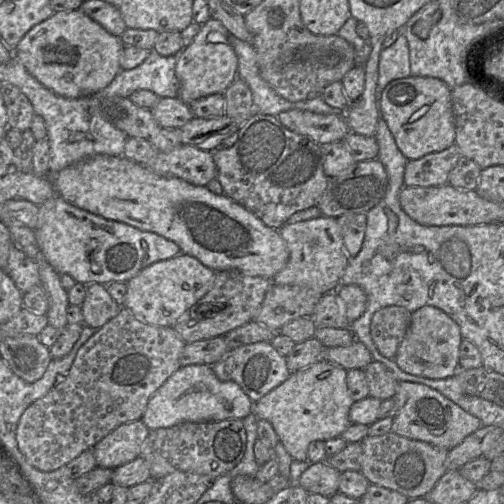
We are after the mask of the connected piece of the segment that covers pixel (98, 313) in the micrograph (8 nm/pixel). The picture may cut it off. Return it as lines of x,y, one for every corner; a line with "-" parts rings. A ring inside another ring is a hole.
98,283
87,285
86,296
81,305
84,324
88,327
100,329
121,311
107,291
107,286

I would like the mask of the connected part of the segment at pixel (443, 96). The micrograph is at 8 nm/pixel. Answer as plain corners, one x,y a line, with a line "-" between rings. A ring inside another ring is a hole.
409,76
393,80
381,92
378,108
398,149
408,160
441,152
455,143
451,89
440,79

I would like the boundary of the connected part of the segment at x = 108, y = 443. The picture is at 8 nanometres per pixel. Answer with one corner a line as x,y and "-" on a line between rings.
141,419
118,426
94,445
97,466
114,470
133,461
140,455
149,432

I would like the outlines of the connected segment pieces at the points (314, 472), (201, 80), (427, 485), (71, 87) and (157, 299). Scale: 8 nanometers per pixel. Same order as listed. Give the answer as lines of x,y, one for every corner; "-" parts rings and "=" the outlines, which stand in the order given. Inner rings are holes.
325,462
310,464
296,484
309,494
331,497
338,492
340,472
=
210,18
205,24
201,25
199,33
194,37
191,44
184,47
177,55
175,74
179,83
178,98
187,105
212,94
223,94
237,79
238,59
231,45
231,35
218,20
=
397,434
366,436
361,442
362,462
360,472
370,484
397,491
408,499
426,496
446,472
449,450
429,443
412,440
=
73,10
54,12
50,18
35,25
18,43
13,55
44,87
61,97
77,99
98,96
115,79
122,70
124,47
121,37
110,34
81,10
=
180,253
144,268
127,282
123,307
138,319
154,326
172,327
211,288
216,271
202,264
197,258

